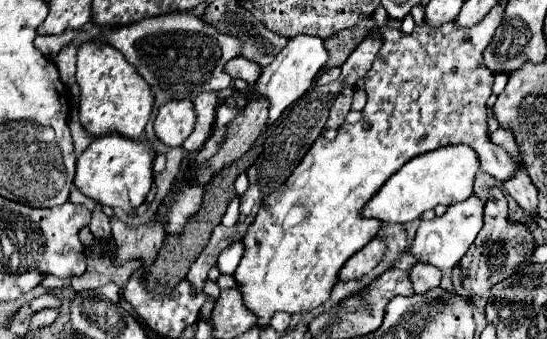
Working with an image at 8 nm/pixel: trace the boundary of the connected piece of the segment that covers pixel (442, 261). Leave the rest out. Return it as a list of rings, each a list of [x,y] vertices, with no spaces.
[[[471,196],[461,204],[449,206],[447,212],[441,218],[421,222],[421,226],[417,230],[417,236],[415,236],[415,242],[413,242],[413,248],[409,252],[421,262],[429,262],[429,264],[441,268],[443,282],[449,284],[451,268],[457,266],[457,262],[469,250],[469,246],[473,244],[475,236],[479,234],[479,230],[483,226],[483,208],[485,208],[485,202],[477,196]]]

